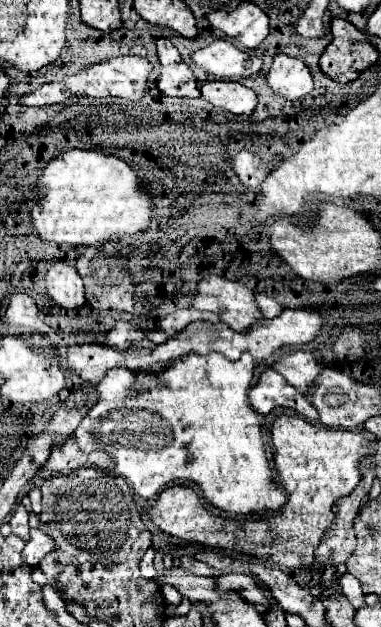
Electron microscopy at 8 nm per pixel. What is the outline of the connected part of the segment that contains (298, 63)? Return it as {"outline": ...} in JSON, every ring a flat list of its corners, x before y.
{"outline":[[286,54,274,56,272,68,266,74,266,84,272,88,272,92,288,100,302,100,314,88,308,66,302,60,290,58]]}

